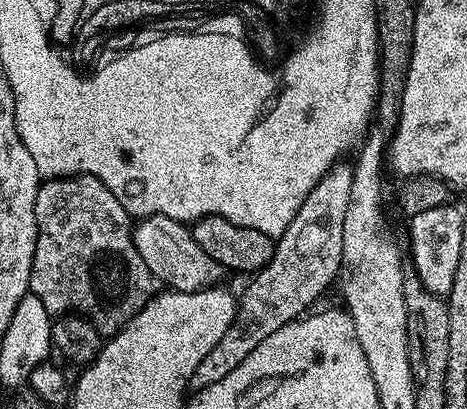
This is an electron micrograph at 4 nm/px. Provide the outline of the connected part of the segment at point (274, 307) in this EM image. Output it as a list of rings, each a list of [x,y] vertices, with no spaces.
[[[338,160],[328,168],[326,175],[322,175],[322,179],[318,179],[314,191],[310,191],[302,207],[298,207],[290,227],[286,227],[284,234],[275,242],[276,250],[270,263],[258,270],[249,280],[252,282],[245,287],[244,293],[239,294],[238,301],[244,304],[244,311],[240,321],[234,319],[232,322],[237,324],[236,329],[240,329],[240,333],[244,333],[240,341],[252,341],[252,337],[256,337],[256,341],[262,343],[260,337],[275,338],[278,334],[276,332],[286,328],[292,319],[294,321],[307,314],[315,306],[312,304],[327,291],[328,284],[337,280],[342,261],[342,223],[346,223],[346,207],[350,207],[350,186],[354,183],[352,165],[345,161]]]

